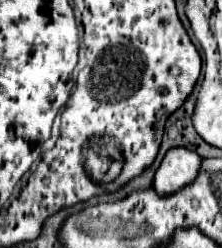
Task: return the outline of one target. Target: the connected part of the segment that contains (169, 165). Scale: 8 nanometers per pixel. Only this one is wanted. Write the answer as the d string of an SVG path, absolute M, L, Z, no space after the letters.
M171 149L157 175L155 175L155 191L161 193L161 197L169 197L171 193L177 193L191 181L195 181L195 175L201 171L201 157L189 149Z

